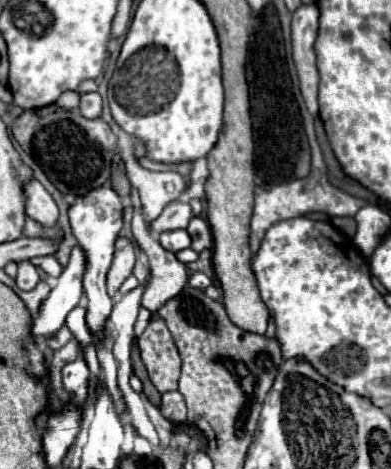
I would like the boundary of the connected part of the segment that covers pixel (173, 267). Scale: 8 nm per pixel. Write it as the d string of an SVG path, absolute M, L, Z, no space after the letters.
M132 189L132 205L134 205L132 233L134 233L134 239L138 241L140 249L148 255L148 263L150 263L150 277L148 277L148 283L146 283L146 289L144 289L142 305L144 305L148 311L152 311L152 313L154 313L154 309L162 307L168 299L176 297L176 295L182 291L182 287L184 287L184 285L186 285L186 281L188 281L188 271L186 271L186 265L184 265L184 263L180 263L180 261L176 259L176 255L174 255L174 253L166 251L166 249L158 243L158 239L150 233L150 229L148 229L146 221L144 221L144 219L142 219L142 215L140 215L140 197L138 197L138 191L136 191L136 189Z

